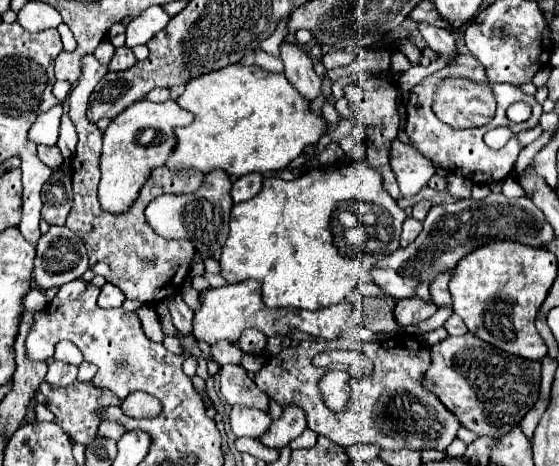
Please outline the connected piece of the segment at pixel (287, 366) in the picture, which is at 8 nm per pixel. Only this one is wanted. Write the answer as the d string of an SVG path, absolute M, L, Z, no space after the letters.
M398 334L382 342L368 342L366 356L374 362L374 370L362 384L350 378L350 404L342 414L334 414L324 404L318 380L324 376L326 369L312 364L312 358L326 350L345 349L341 339L306 340L294 348L282 350L276 358L268 358L266 366L256 374L256 384L264 388L280 406L298 406L306 412L308 428L316 434L332 438L340 446L354 444L374 444L382 450L446 450L448 444L456 438L460 422L436 394L424 388L424 374L432 364L430 348L418 342L410 334Z

